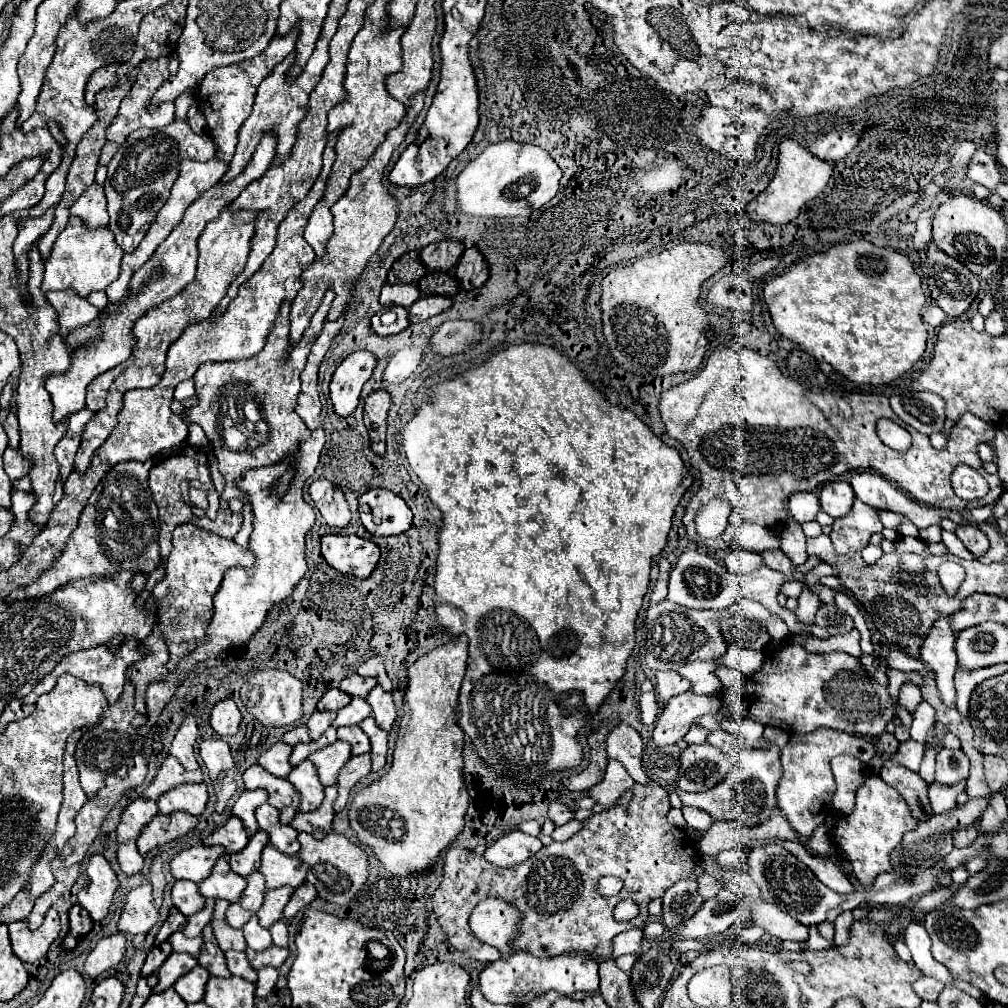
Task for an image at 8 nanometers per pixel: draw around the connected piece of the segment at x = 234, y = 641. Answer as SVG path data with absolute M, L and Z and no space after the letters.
M341 319L339 321L327 321L323 325L321 335L315 339L311 353L307 357L307 365L301 373L301 393L297 399L295 413L303 419L303 423L311 429L311 439L299 445L297 453L297 475L289 485L289 491L285 497L277 497L273 491L273 483L285 473L287 465L279 463L273 467L263 467L263 469L251 469L239 483L243 491L251 495L251 509L255 515L253 523L253 533L249 539L249 547L255 551L255 565L253 569L229 569L223 577L223 583L219 591L215 593L213 605L215 605L215 615L207 627L207 643L203 645L205 657L217 657L227 649L237 649L243 647L265 623L267 613L273 609L273 605L283 603L297 581L307 573L307 563L305 563L305 535L315 523L315 513L309 507L309 503L303 501L303 485L305 481L313 475L323 443L325 443L325 433L319 423L319 413L321 413L321 401L317 393L317 371L323 361L325 351L329 349L331 341L341 331Z

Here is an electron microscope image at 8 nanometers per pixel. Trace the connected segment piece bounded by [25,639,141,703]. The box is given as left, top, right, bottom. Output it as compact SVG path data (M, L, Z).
M123 639L123 643L115 649L115 653L107 645L103 645L103 647L95 647L95 649L87 649L87 651L77 651L75 655L67 655L49 675L45 675L43 681L39 681L39 685L25 697L25 703L35 703L39 695L51 691L55 687L57 679L64 673L75 675L79 679L85 679L87 683L99 683L103 687L105 695L107 695L107 701L115 703L119 699L126 683L125 672L129 667L129 663L133 663L135 659L141 659L141 653L139 653L137 645L139 645L139 641L135 641L135 639L129 639L129 641Z

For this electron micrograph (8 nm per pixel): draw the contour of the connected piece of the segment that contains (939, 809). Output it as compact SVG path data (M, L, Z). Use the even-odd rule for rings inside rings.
M933 781L929 785L929 801L931 801L933 813L943 813L943 811L949 811L951 807L955 807L955 797L961 791L965 791L965 783L967 781L959 781L955 785L941 785L941 783Z

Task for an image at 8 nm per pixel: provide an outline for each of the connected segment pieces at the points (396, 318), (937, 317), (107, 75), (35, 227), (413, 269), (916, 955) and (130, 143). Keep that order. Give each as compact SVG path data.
M391 307L384 311L377 311L371 317L371 329L377 335L395 335L403 331L405 327L409 327L409 321L407 321L407 309L403 307Z
M931 304L922 314L924 322L935 328L947 320L947 315L936 304Z
M107 67L97 69L97 71L91 75L91 79L89 79L89 83L87 83L87 89L85 89L85 99L87 99L87 103L95 103L95 95L97 95L101 89L111 89L111 87L115 87L115 85L117 85L115 79L117 79L115 69L107 69Z
M52 207L43 214L39 219L25 219L19 223L19 235L15 239L15 245L13 245L13 251L15 251L15 257L17 257L17 269L21 271L21 279L27 279L27 273L29 273L29 267L27 267L27 251L31 247L31 243L35 243L53 223L55 207Z
M405 253L389 269L387 283L417 283L427 273L427 267L415 253Z
M911 921L907 927L905 927L905 943L909 947L909 951L913 953L913 961L917 963L917 967L925 973L925 975L931 975L939 981L945 981L949 983L951 981L951 975L945 973L945 967L941 963L937 963L931 955L931 939L925 931L925 927L921 923L915 923Z
M173 121L163 129L139 129L127 137L119 147L111 163L107 165L105 197L109 211L109 229L115 235L117 245L131 253L137 249L149 227L153 225L159 209L165 205L171 185L179 175L179 165L183 159L211 161L215 157L215 143L211 135L197 135L191 131L187 121Z

